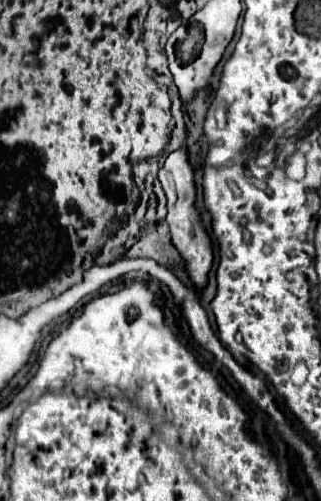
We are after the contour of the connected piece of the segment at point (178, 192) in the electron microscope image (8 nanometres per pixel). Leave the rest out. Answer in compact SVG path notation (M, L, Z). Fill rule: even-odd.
M184 147L172 151L166 157L164 167L158 173L158 179L166 191L168 197L168 225L170 225L170 235L172 235L172 243L174 247L180 251L180 255L186 261L186 269L194 281L196 287L204 287L206 285L206 275L212 267L214 261L214 253L212 253L212 241L210 235L206 233L202 221L200 221L200 213L196 209L196 183L194 183L194 169L188 161L188 151Z

